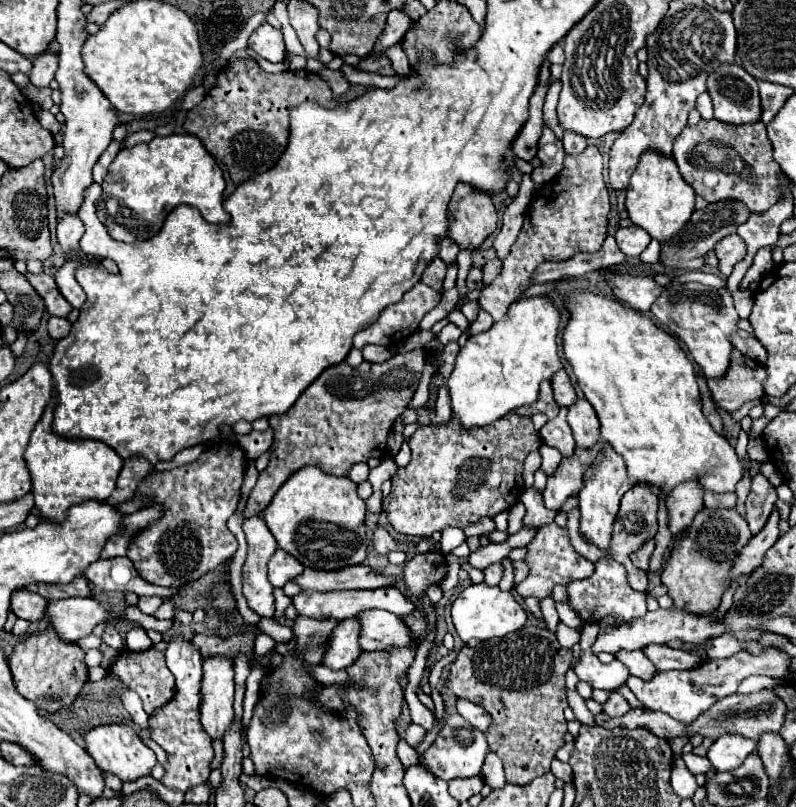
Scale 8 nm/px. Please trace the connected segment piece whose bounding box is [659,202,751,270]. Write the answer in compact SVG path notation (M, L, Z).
M715 202L709 204L703 210L695 210L689 218L689 222L683 226L683 230L679 234L675 234L675 238L671 238L669 242L661 244L661 254L659 254L659 262L665 268L673 268L673 270L701 270L701 258L713 250L713 246L733 234L737 230L739 224L743 224L743 220L747 220L747 208L741 202Z

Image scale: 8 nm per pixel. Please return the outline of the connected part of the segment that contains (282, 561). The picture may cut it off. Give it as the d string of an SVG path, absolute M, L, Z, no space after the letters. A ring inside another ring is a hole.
M277 548L277 552L269 562L269 582L277 588L283 588L289 580L297 578L301 572L303 572L301 562L295 560L291 554L287 554L285 550Z

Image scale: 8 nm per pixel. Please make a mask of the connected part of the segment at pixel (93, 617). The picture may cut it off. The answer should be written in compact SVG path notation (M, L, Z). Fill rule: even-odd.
M67 598L47 602L45 616L63 642L75 642L91 634L99 622L113 620L111 604L97 598Z

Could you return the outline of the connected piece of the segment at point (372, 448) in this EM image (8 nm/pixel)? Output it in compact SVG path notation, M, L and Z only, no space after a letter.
M419 348L407 354L395 354L383 364L363 362L357 368L347 362L335 364L299 396L287 414L269 416L269 426L273 428L271 458L247 500L245 518L265 510L275 490L305 466L319 466L327 474L345 476L357 462L367 462L373 456L383 458L387 454L387 436L395 420L403 414L419 386L425 358L427 352Z

